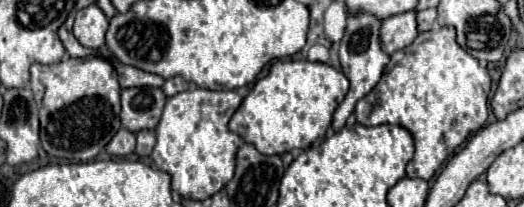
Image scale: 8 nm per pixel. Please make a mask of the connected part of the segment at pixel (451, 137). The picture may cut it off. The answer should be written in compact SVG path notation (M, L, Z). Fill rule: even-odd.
M434 27L418 33L408 49L390 57L382 81L358 101L354 113L362 125L396 123L406 127L416 143L414 159L406 165L406 175L428 181L474 131L484 127L488 119L490 85L492 81L486 67L480 67L480 63L456 43L454 27ZM396 65L404 67L400 77L392 75ZM408 67L416 69L414 75L408 75Z

